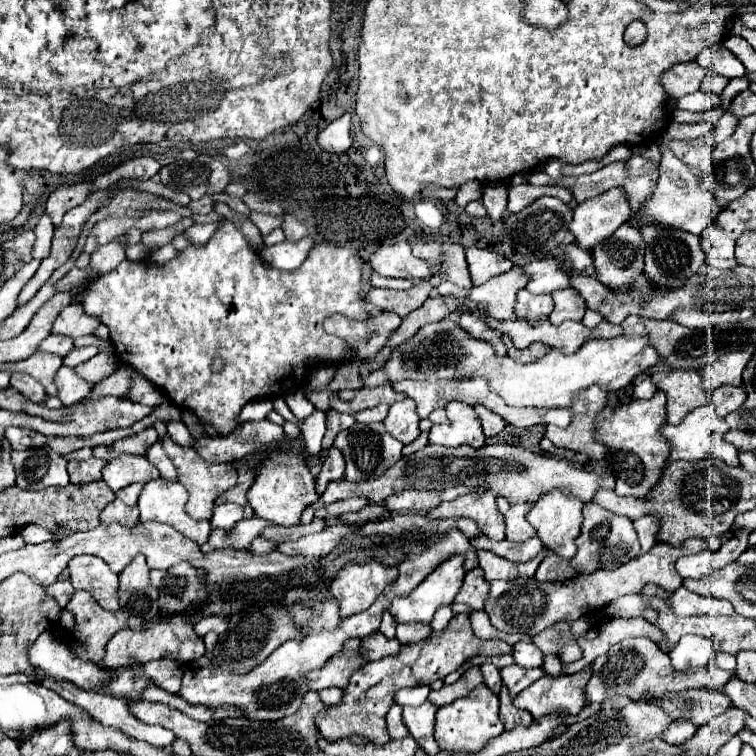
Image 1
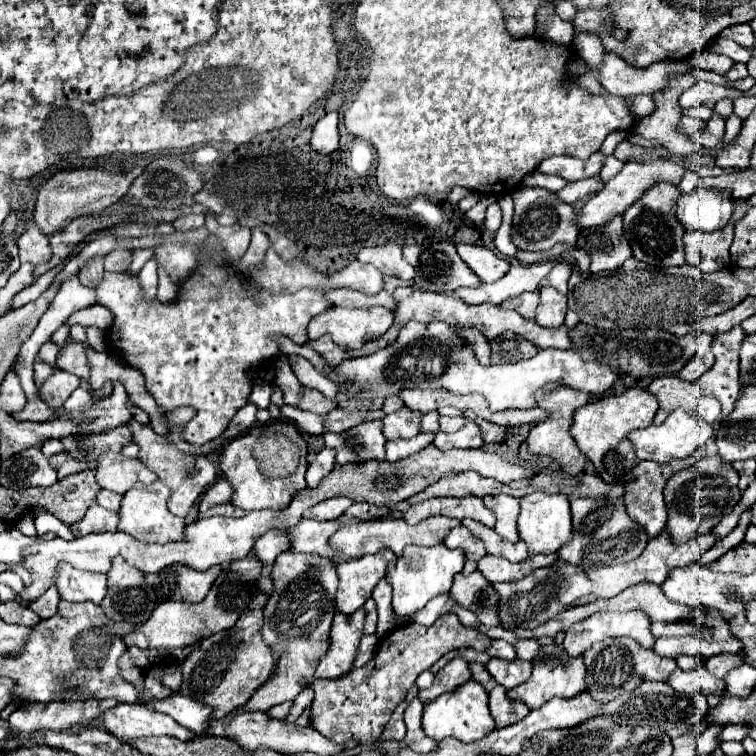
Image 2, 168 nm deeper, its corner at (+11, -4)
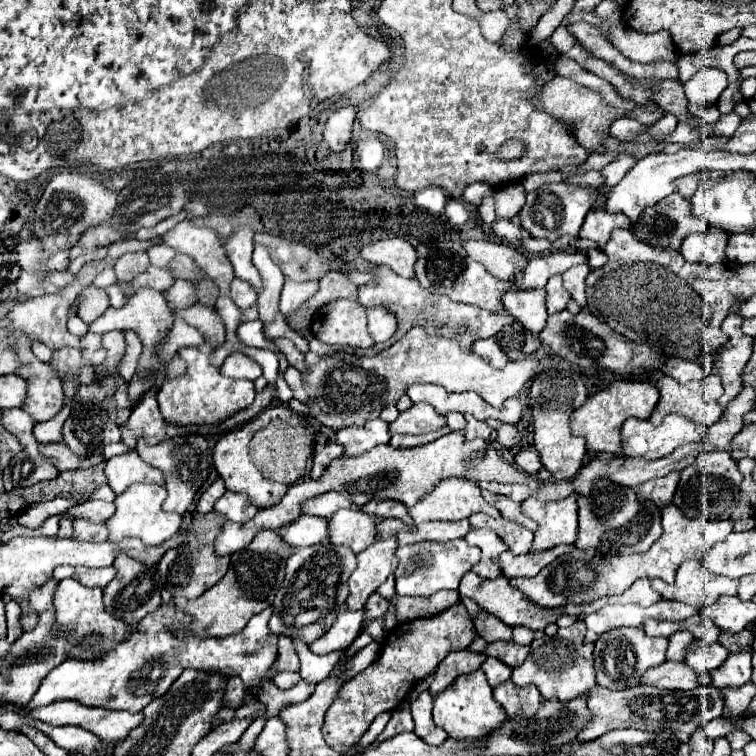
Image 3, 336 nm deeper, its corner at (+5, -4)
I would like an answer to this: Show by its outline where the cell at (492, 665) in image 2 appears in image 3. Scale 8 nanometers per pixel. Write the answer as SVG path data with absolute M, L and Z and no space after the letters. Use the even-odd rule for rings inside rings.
M498 640L496 644L492 642L492 644L486 646L486 656L494 656L494 658L498 658L500 662L504 662L510 668L518 668L526 660L528 650L530 648L518 646L516 642L500 642Z

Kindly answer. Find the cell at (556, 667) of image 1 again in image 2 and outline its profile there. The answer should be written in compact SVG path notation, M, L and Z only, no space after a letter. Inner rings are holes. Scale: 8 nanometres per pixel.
M520 638L520 640L516 640L516 644L514 644L514 648L516 648L516 654L518 654L518 658L520 660L532 660L536 654L538 654L538 648L540 648L540 644L536 642L536 640L524 640L524 638Z

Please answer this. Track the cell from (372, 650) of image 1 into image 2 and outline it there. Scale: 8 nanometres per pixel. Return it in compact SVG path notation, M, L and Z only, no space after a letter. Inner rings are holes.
M358 608L354 614L346 616L336 612L330 628L328 652L320 660L314 678L338 678L350 670L354 656L358 652L360 636L364 626L364 608Z

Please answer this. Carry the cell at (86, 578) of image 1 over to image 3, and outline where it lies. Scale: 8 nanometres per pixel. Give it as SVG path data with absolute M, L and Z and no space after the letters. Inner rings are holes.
M58 566L54 570L54 578L60 582L64 578L74 578L80 584L84 584L86 588L106 588L112 578L116 576L116 570L112 566L108 568L86 568L86 566L78 566L78 568L70 568L70 566Z

